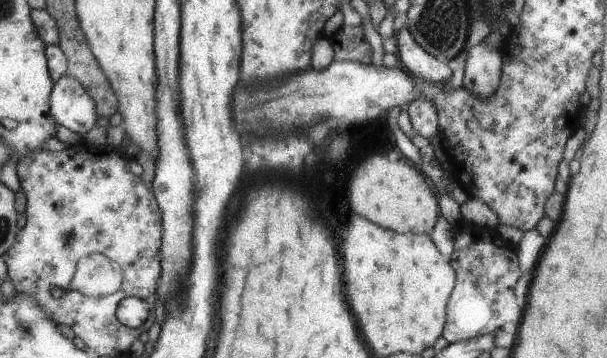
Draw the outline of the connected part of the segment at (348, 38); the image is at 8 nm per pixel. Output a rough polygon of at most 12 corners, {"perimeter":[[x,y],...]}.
{"perimeter":[[341,26],[328,38],[333,60],[371,64],[363,28]]}

